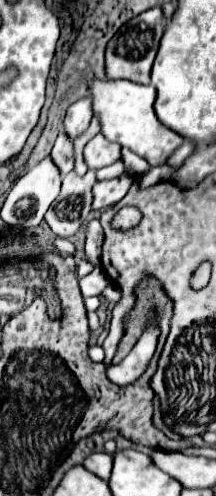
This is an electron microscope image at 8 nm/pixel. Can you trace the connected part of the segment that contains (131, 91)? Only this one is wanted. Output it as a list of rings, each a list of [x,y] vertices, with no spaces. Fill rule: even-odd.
[[[91,79],[87,83],[89,97],[93,103],[93,113],[99,119],[101,135],[119,143],[121,147],[127,147],[129,151],[143,157],[151,167],[163,165],[165,159],[183,143],[183,137],[179,137],[175,131],[167,129],[155,115],[153,103],[155,103],[155,87],[133,83],[127,79]]]

